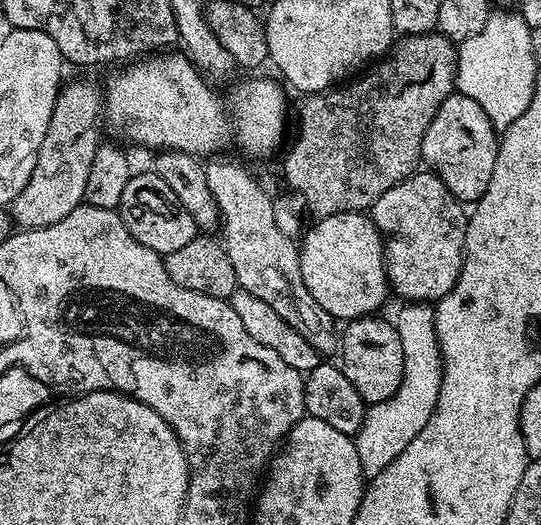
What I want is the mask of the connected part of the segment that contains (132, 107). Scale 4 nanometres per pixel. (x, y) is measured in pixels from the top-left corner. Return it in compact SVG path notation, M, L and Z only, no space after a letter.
M159 51L147 55L125 66L126 73L118 73L104 85L104 117L110 125L126 141L134 145L147 145L150 151L175 149L181 153L214 155L225 143L226 133L230 129L230 121L222 117L226 109L222 101L213 93L211 82L194 66L194 62L182 51Z

